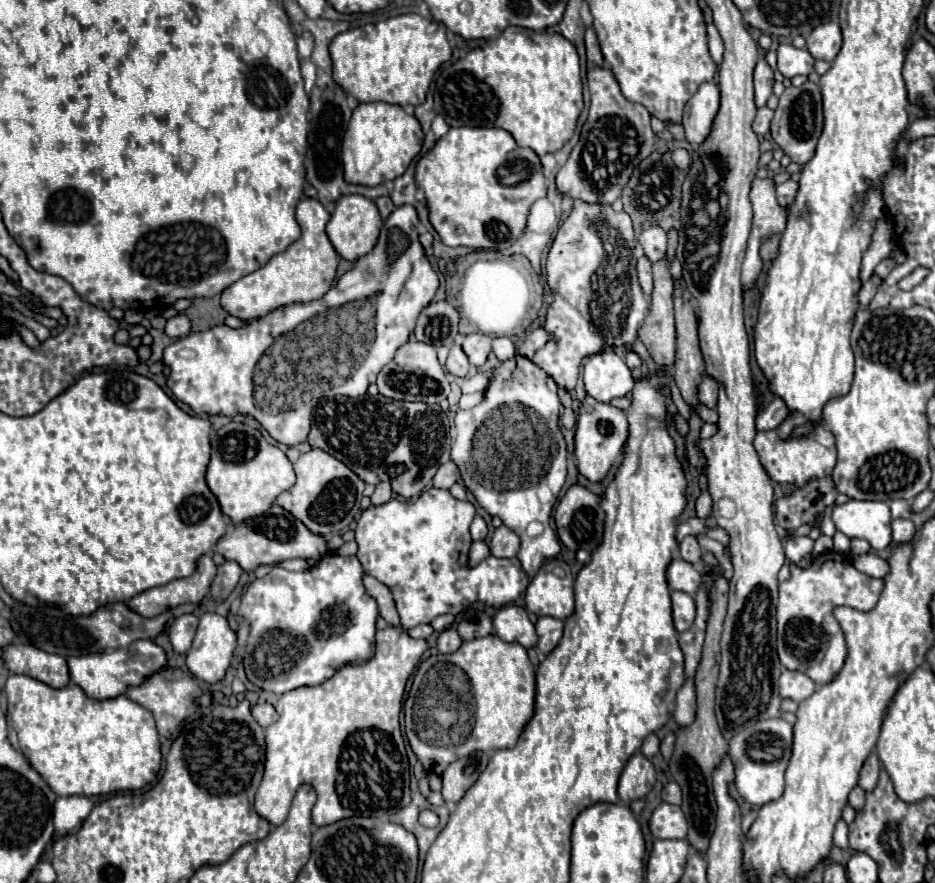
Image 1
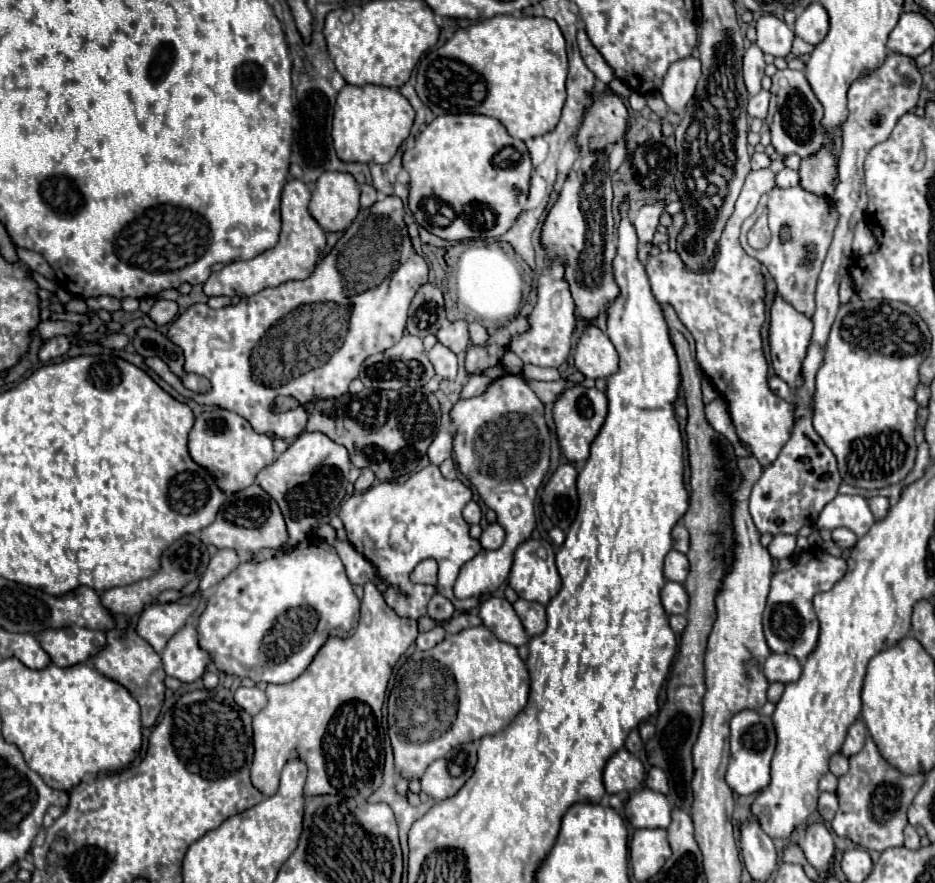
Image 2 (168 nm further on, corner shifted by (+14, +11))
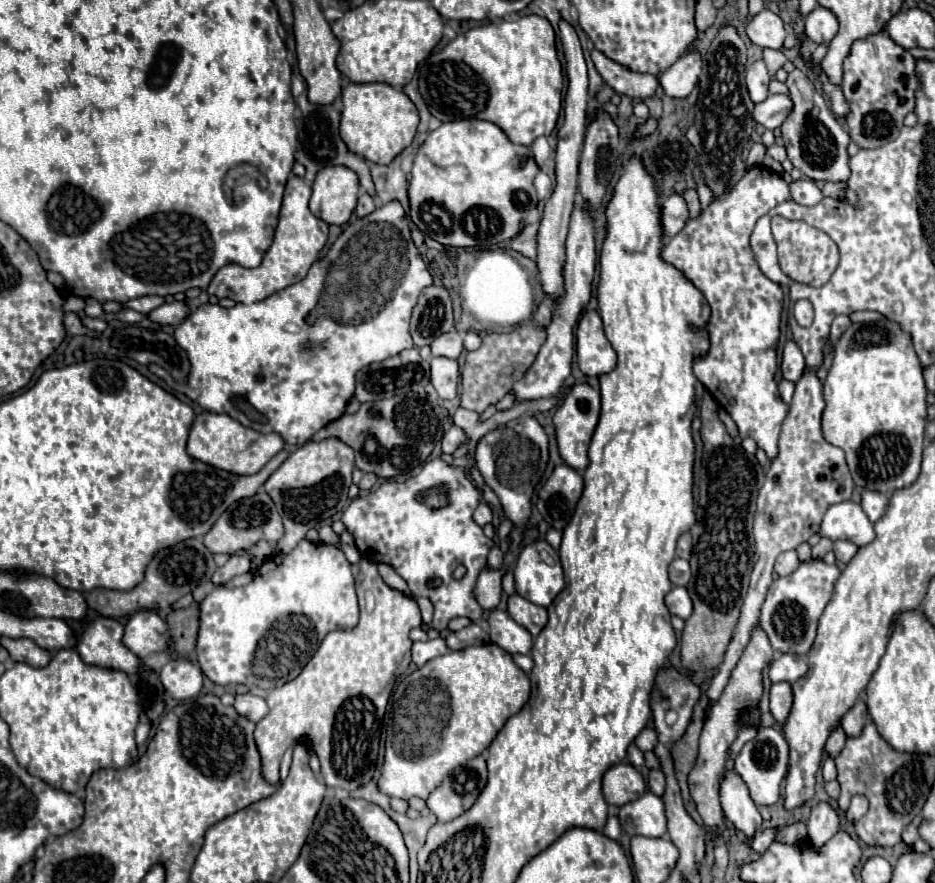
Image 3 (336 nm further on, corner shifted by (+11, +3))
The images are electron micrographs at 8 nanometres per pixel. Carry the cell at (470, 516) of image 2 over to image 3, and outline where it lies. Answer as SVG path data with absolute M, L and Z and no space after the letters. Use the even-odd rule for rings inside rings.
M481 502L481 504L477 506L477 510L475 510L475 514L473 514L473 520L475 520L479 526L485 526L485 524L489 524L489 522L493 520L493 512L491 512L491 508L489 508L487 502Z

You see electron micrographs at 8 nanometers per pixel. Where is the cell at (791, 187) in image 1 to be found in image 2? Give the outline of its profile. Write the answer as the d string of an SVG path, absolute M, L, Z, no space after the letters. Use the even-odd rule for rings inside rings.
M784 168L776 174L776 186L778 188L790 188L790 186L796 186L796 184L798 184L798 172L796 170Z

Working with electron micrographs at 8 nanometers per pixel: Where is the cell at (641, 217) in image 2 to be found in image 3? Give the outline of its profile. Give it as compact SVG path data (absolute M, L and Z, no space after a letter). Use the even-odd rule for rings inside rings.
M671 194L665 200L661 200L661 212L663 212L661 220L663 220L663 228L665 228L665 238L675 236L689 220L687 202L681 194Z

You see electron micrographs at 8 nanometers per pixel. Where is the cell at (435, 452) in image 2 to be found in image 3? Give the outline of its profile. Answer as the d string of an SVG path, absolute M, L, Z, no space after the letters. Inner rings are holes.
M451 426L449 430L447 430L447 434L443 436L443 452L445 454L453 454L463 442L465 442L465 432L459 428L459 426Z

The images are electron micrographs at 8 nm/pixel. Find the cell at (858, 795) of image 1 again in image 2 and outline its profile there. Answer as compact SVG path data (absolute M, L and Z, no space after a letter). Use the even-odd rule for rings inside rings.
M844 754L832 756L832 760L830 760L830 772L832 772L836 778L844 776L844 774L848 772L848 758L846 758Z

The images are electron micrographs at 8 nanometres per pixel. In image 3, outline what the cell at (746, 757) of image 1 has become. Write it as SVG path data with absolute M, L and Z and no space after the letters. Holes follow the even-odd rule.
M759 728L757 736L743 746L743 750L735 758L735 770L745 780L751 798L757 806L771 806L779 800L781 782L787 776L787 764L789 764L789 746L781 732L773 728Z

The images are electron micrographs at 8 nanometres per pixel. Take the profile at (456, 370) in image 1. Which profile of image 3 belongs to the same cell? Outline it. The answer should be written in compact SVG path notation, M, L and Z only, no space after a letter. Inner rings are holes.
M433 358L431 360L431 384L435 386L441 400L453 400L459 386L457 360Z

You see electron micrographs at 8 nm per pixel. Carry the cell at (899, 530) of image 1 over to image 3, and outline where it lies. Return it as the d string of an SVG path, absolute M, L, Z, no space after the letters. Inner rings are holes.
M873 490L861 492L861 506L871 522L877 522L881 518L881 512L885 512L887 502L889 502L889 498L883 492L873 492Z

